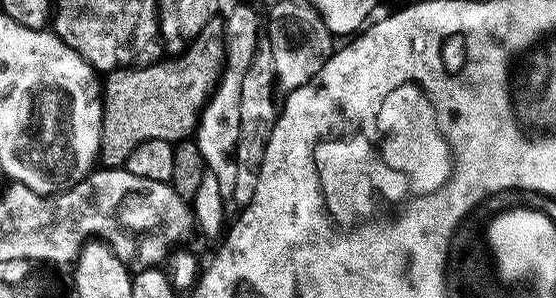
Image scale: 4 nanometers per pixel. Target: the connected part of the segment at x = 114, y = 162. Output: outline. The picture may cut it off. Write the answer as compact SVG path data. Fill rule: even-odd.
M212 21L196 39L188 44L182 54L160 58L158 63L145 67L121 67L106 76L103 93L103 142L99 144L98 162L104 168L122 168L135 147L154 139L183 141L194 136L199 116L219 85L223 64L227 62L227 40L222 22Z

